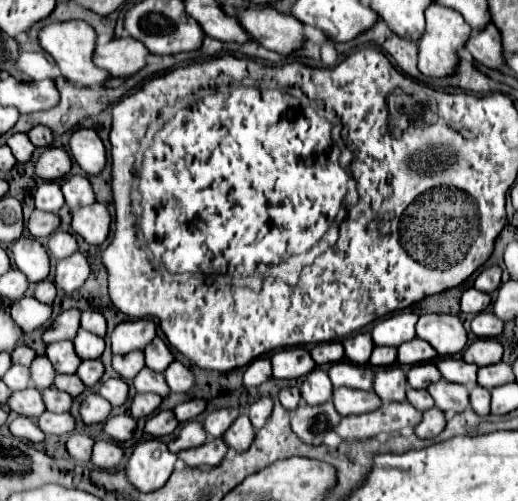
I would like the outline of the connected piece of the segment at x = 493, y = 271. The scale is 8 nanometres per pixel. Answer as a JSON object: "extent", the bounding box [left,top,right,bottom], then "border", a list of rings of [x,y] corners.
{"extent":[474,266,502,292],"border":[[[490,266],[484,268],[478,278],[474,280],[474,288],[482,290],[482,292],[494,292],[500,286],[500,276],[502,276],[502,268],[500,266]]]}

